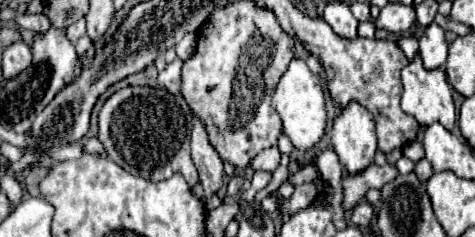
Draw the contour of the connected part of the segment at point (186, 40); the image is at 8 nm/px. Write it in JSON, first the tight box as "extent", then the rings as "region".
{"extent":[176,34,196,60],"region":[[[184,34],[184,38],[176,44],[176,54],[180,60],[188,60],[196,52],[196,34]]]}

